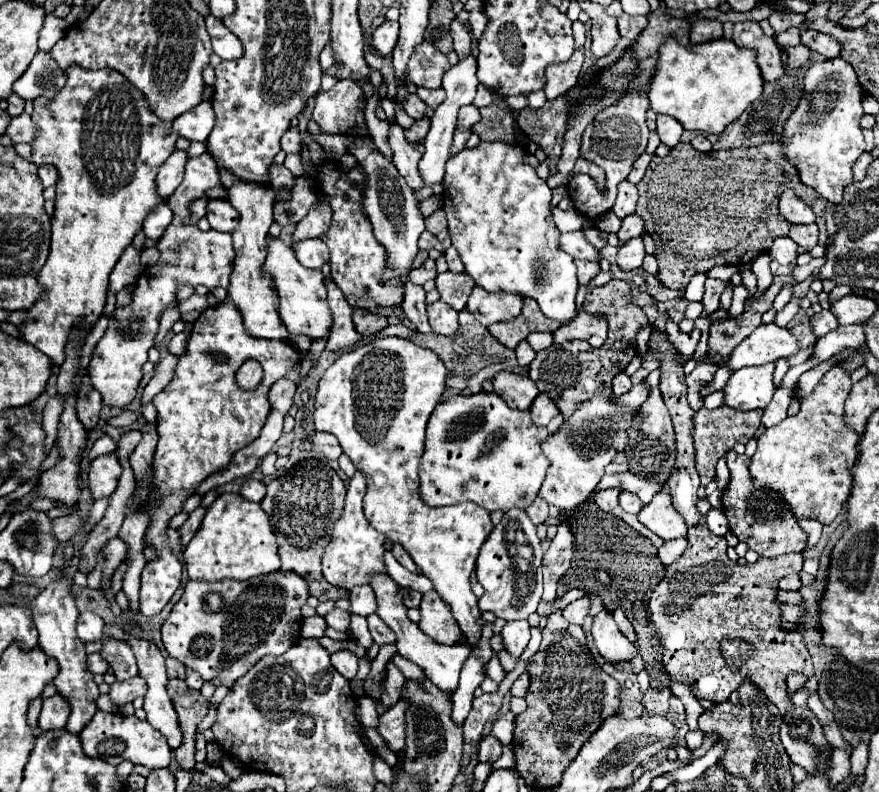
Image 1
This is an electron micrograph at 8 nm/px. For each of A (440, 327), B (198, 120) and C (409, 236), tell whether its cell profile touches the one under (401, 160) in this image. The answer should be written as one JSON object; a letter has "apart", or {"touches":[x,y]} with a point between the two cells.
{"A":"apart","B":"apart","C":{"touches":[402,175]}}

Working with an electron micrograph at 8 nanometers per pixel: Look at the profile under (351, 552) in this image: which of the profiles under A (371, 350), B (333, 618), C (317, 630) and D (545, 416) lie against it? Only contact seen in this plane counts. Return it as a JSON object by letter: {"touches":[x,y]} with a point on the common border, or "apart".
{"A":{"touches":[363,506]},"B":"apart","C":"apart","D":"apart"}

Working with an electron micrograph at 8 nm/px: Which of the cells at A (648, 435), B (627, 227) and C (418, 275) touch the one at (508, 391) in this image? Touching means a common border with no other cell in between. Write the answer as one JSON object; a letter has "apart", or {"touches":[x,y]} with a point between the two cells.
{"A":"apart","B":"apart","C":"apart"}

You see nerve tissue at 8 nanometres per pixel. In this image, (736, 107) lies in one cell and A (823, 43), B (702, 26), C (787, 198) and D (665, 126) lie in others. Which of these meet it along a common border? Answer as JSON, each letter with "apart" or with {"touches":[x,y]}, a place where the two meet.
{"A":"apart","B":{"touches":[706,42]},"C":"apart","D":{"touches":[674,118]}}

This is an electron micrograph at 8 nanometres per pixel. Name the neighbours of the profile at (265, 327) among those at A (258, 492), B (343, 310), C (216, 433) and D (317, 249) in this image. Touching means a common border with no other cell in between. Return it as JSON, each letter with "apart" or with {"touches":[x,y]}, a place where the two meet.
{"A":"apart","B":"apart","C":{"touches":[248,332]},"D":"apart"}

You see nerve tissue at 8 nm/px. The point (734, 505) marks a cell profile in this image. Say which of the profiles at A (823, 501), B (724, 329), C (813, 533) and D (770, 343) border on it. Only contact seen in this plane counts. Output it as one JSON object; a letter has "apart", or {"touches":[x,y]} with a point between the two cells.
{"A":{"touches":[771,491]},"B":"apart","C":{"touches":[805,534]},"D":"apart"}

